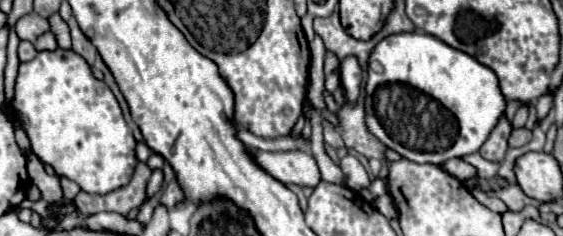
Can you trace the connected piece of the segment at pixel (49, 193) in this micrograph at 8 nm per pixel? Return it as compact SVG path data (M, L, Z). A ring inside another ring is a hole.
M31 153L27 157L27 171L29 171L29 177L31 181L39 187L41 191L41 197L49 203L55 203L63 197L61 193L61 183L59 183L59 177L57 175L47 175L45 169L43 169L43 163Z

